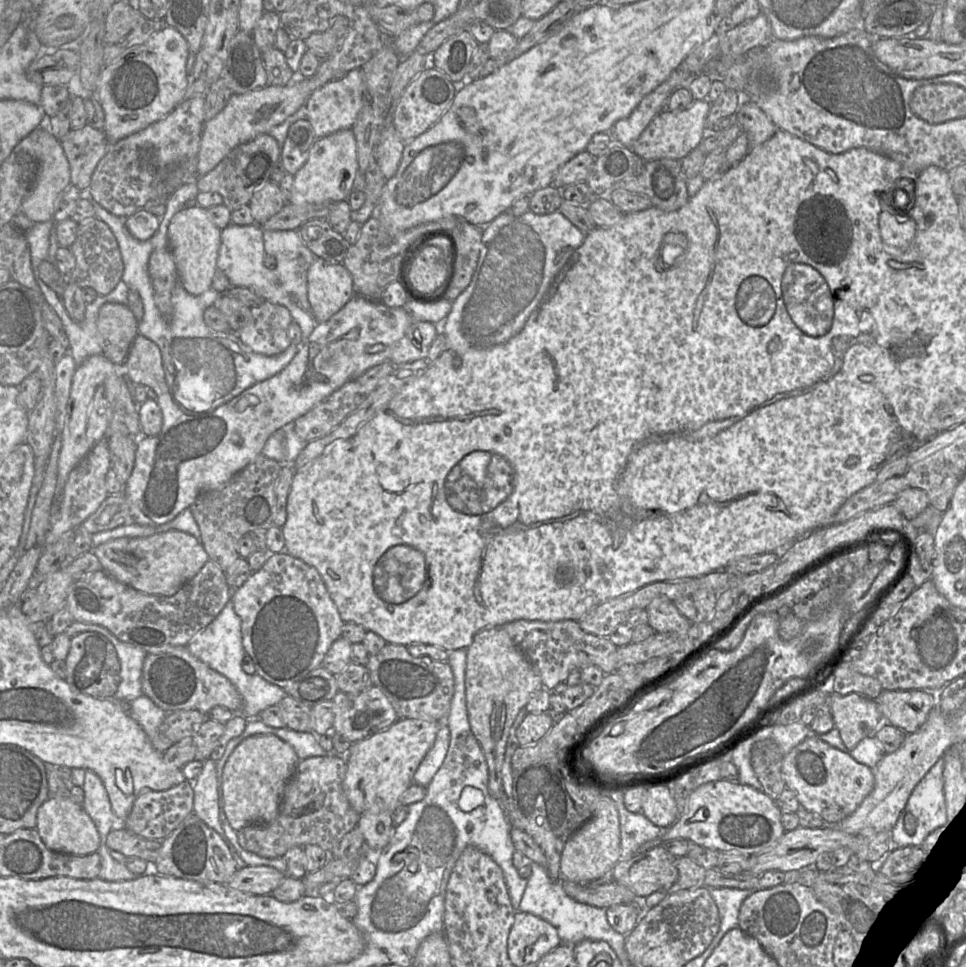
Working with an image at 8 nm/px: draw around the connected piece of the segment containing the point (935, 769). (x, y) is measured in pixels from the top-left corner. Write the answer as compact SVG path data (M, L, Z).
M940 758L927 772L910 795L908 802L900 814L896 825L891 830L890 852L907 846L920 847L925 838L934 830L947 823L947 809L944 795L944 759Z

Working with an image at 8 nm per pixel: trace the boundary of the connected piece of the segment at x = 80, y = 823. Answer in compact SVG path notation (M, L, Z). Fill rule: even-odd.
M49 797L38 809L35 828L46 847L53 852L85 856L97 852L100 846L100 836L93 820L71 797Z

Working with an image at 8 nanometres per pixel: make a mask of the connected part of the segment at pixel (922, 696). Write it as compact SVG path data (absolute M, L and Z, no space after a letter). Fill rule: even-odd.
M884 690L875 699L886 722L906 734L915 733L926 722L930 711L938 705L937 694L924 690Z

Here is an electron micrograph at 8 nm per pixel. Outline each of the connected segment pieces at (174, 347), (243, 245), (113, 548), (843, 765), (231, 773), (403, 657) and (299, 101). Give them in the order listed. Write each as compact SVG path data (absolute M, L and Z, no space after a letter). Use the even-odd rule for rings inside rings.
M81 191L81 198L89 200L98 219L106 223L113 232L123 260L124 272L122 280L107 295L98 295L96 299L87 303L84 319L80 322L73 320L62 302L62 294L56 293L40 278L38 266L48 260L50 246L50 232L55 221L50 220L34 223L26 233L30 245L31 262L34 276L45 301L52 307L62 321L68 337L69 352L76 366L89 356L102 354L102 337L97 328L97 318L100 307L105 303L119 303L128 305L129 290L135 290L143 303L144 315L138 323L138 334L152 340L160 349L165 380L174 401L189 413L211 413L219 406L229 402L251 386L269 379L281 372L294 358L299 345L291 344L283 352L274 356L265 356L252 351L239 338L238 333L216 332L204 322L203 315L206 308L218 300L221 293L213 288L194 296L189 294L180 281L172 291L171 301L174 308L173 317L166 321L154 301L154 291L148 272L148 262L151 253L156 249L168 248L169 220L161 219L156 233L148 240L141 241L134 238L125 226L124 219L111 214L99 205L89 191Z
M231 222L221 230L217 269L225 273L231 287L248 288L264 301L286 307L293 321L299 325L304 341L308 339L317 324L307 295L308 269L317 258L304 244L298 230L263 230L255 223L241 226ZM265 254L276 259L275 269L271 270L264 266ZM291 294L296 294L300 299L297 305L291 302Z
M171 530L144 538L118 538L92 548L101 569L117 581L143 594L172 596L191 580L209 560L201 542L193 535Z
M808 737L784 755L782 775L806 810L819 815L826 825L833 825L851 815L874 788L874 771L849 754L824 742Z
M273 734L253 735L240 742L222 776L224 812L235 831L249 824L268 824L277 817L285 786L299 761L294 749Z
M387 643L378 653L369 656L365 666L369 670L373 686L383 691L399 719L413 718L444 723L454 694L454 675L447 661L414 657L405 645Z
M310 79L291 82L285 86L266 85L243 94L233 94L225 108L205 122L198 153L198 177L213 170L235 147L269 132L283 123L300 107L314 91L310 91Z

